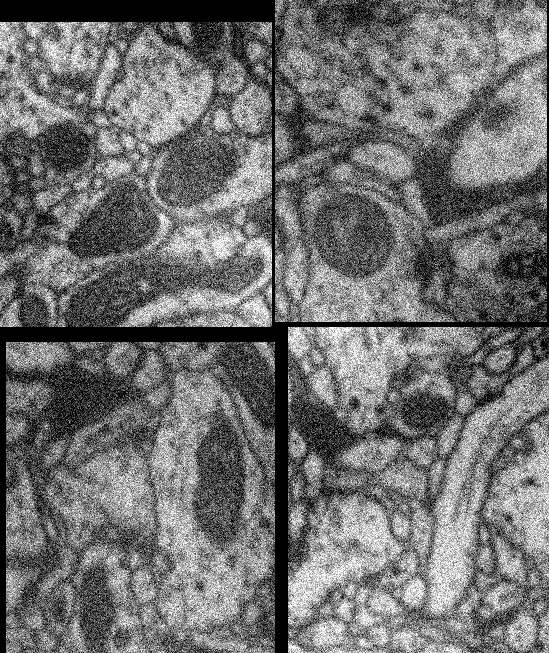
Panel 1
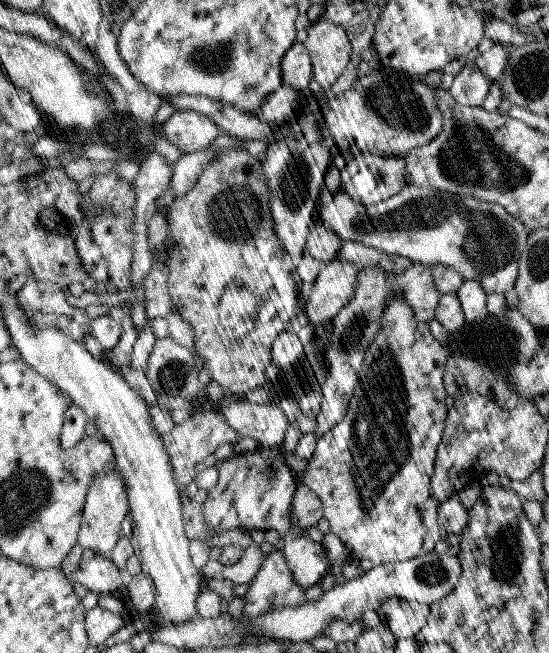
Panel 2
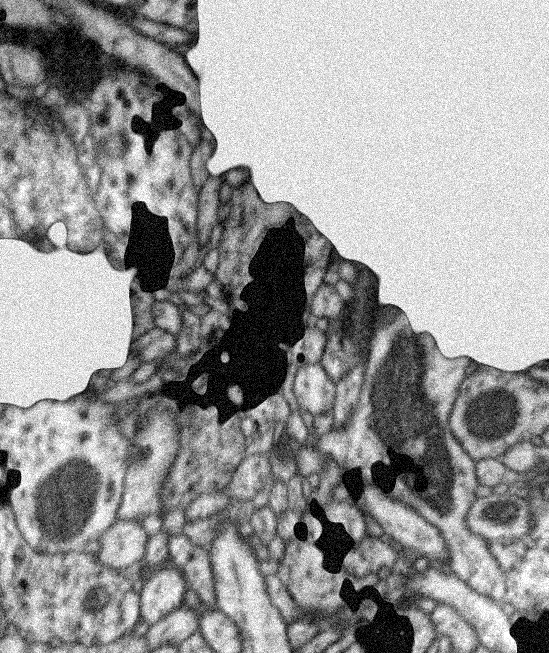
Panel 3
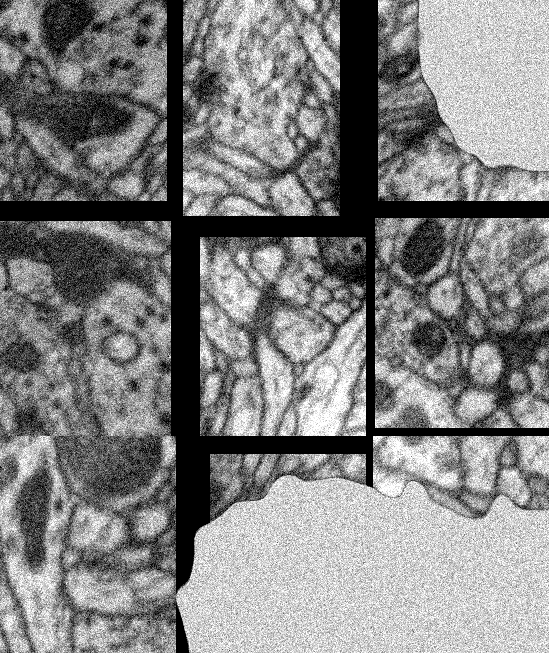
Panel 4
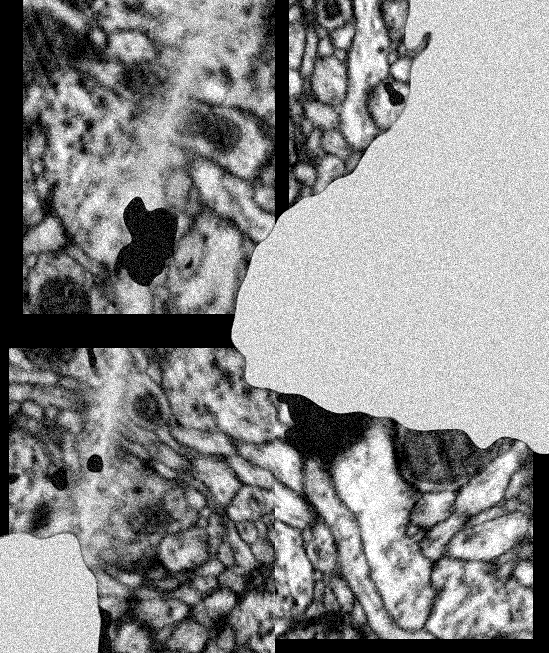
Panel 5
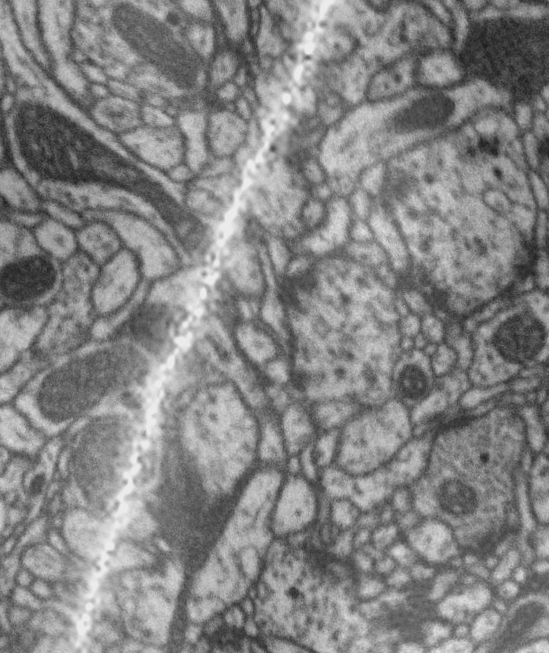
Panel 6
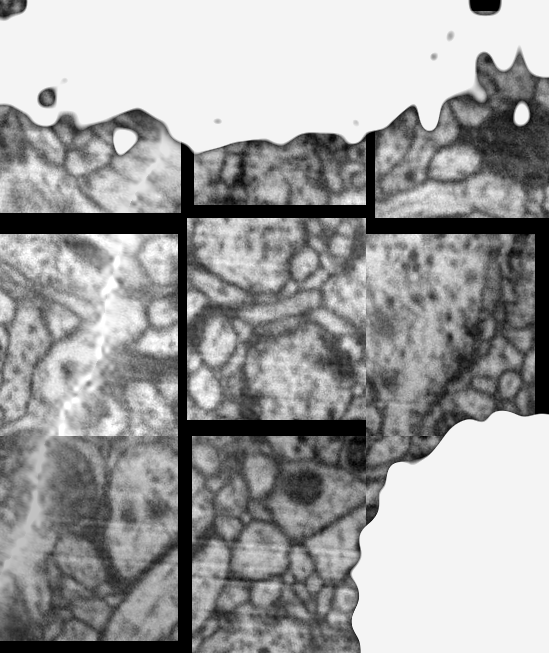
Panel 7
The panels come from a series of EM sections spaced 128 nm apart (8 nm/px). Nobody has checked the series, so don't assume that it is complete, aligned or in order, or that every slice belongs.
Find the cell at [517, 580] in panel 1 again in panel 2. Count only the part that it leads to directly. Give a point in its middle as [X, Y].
[106, 505]

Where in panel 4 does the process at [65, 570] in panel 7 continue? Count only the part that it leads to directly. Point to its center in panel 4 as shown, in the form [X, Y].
[88, 528]

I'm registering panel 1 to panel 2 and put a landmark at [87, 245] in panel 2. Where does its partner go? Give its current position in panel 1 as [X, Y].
[506, 286]

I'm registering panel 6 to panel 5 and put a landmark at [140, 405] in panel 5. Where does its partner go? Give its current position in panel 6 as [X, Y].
[418, 376]

